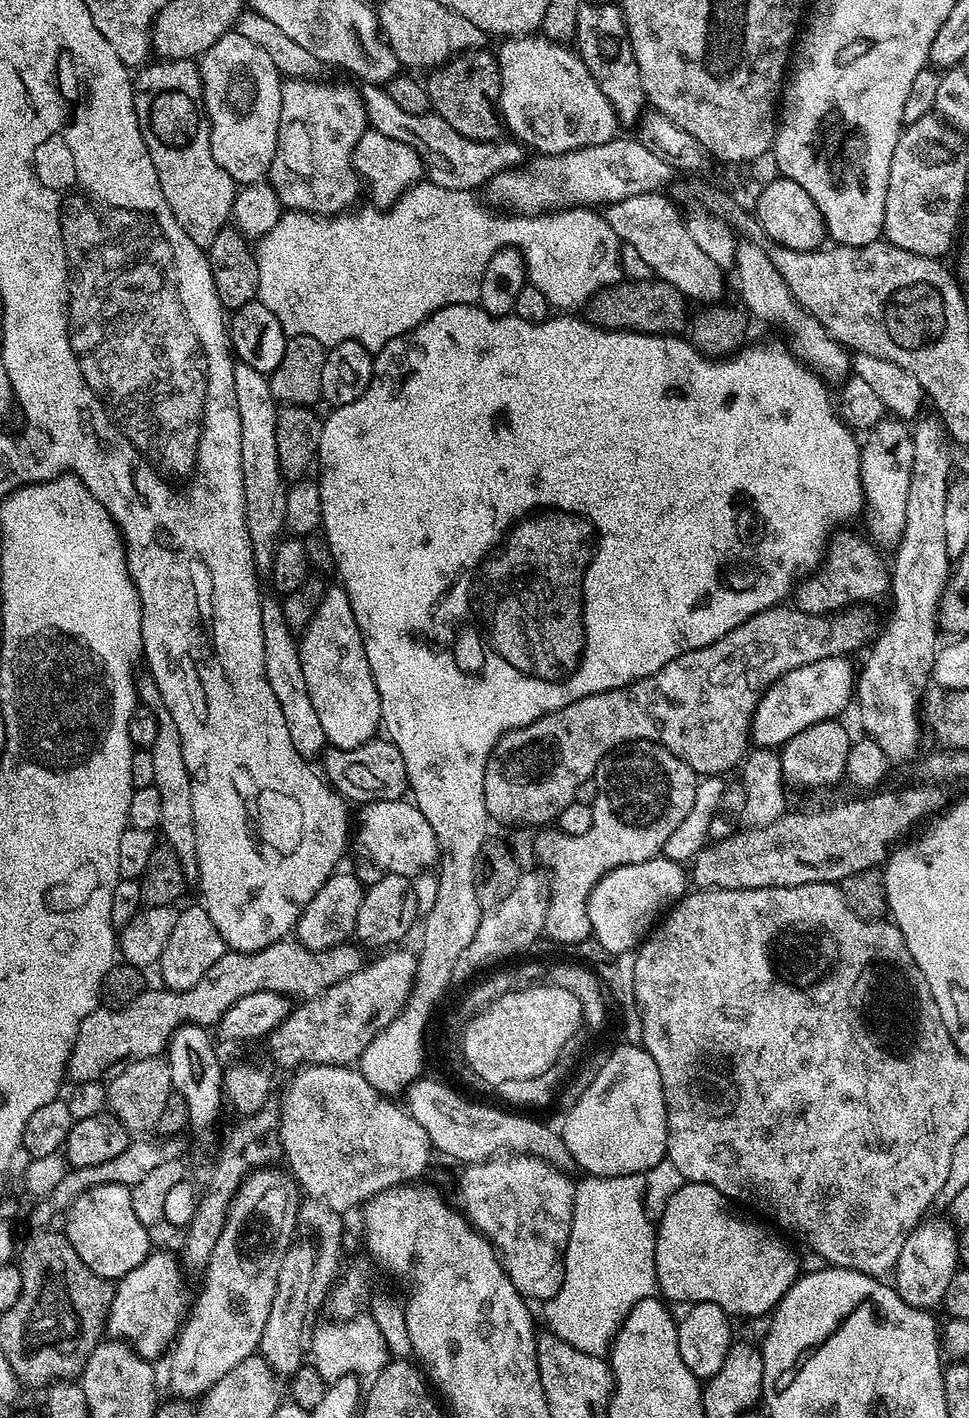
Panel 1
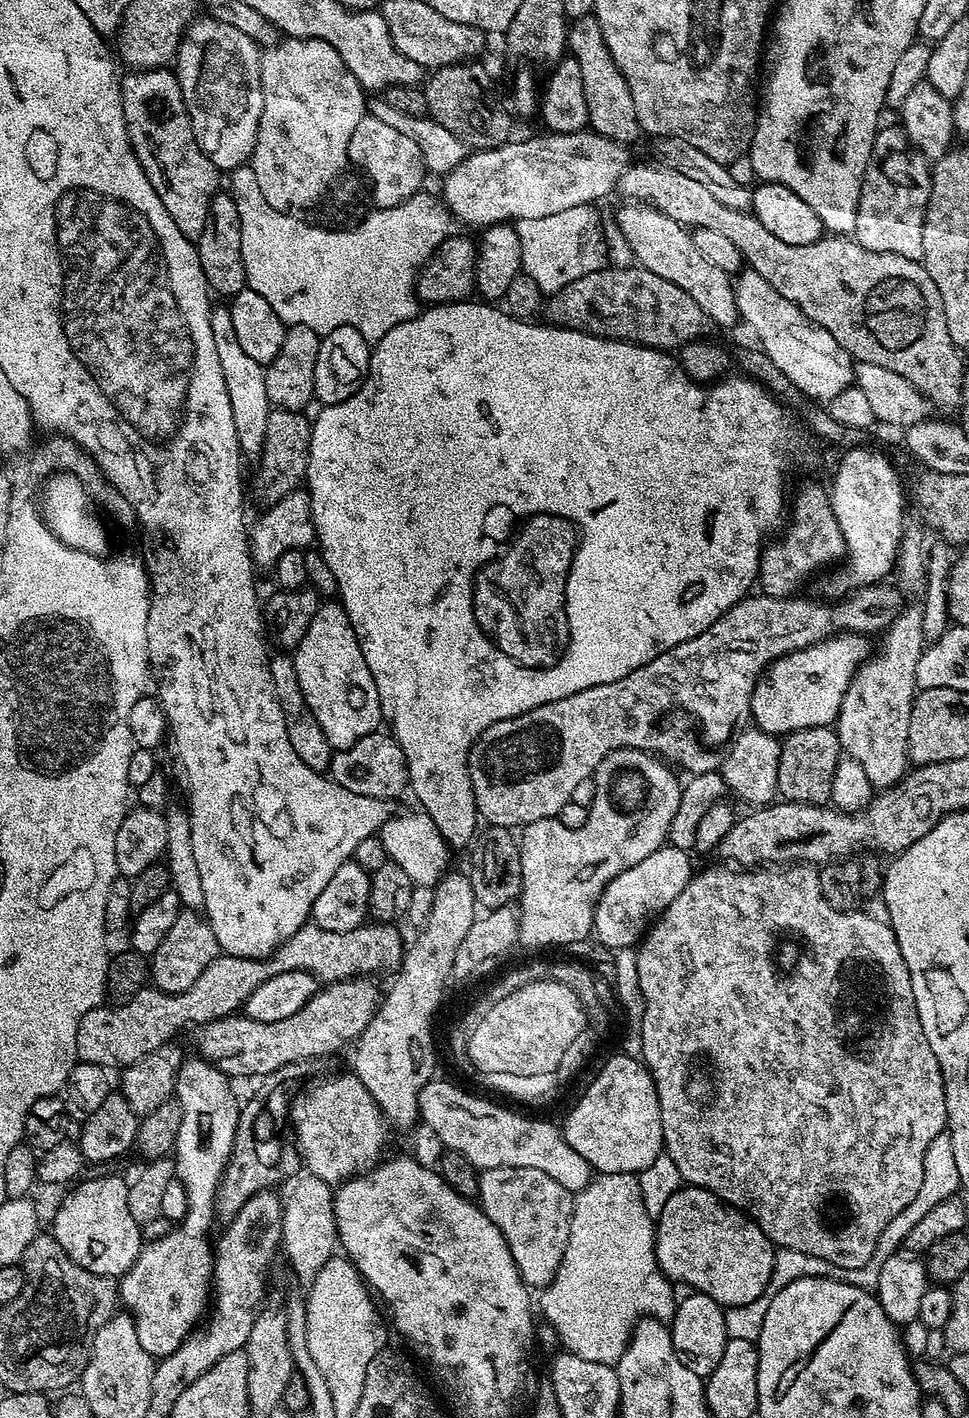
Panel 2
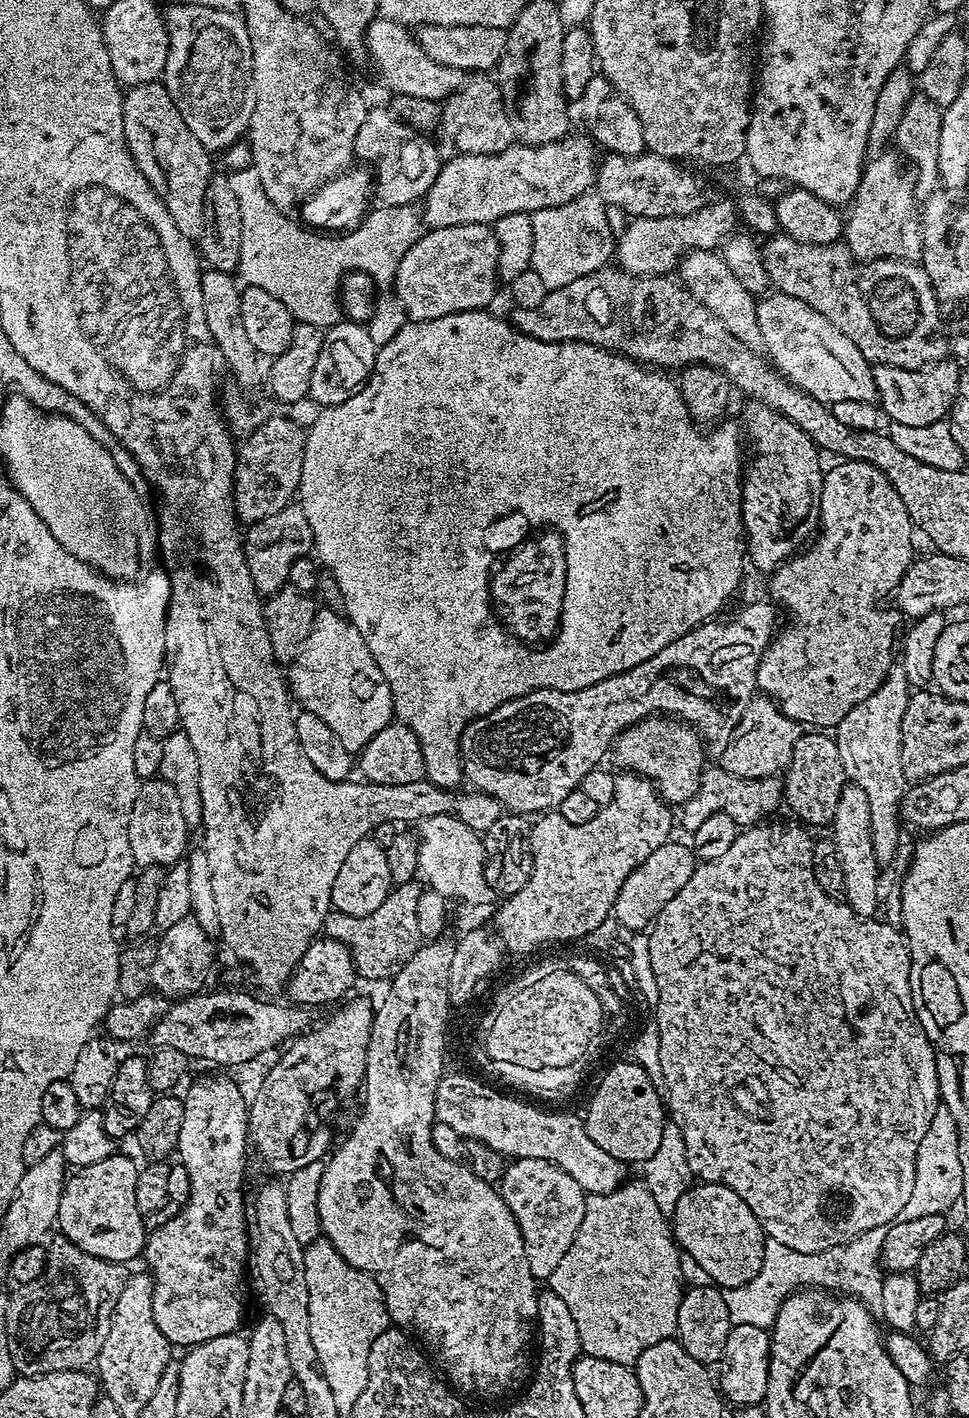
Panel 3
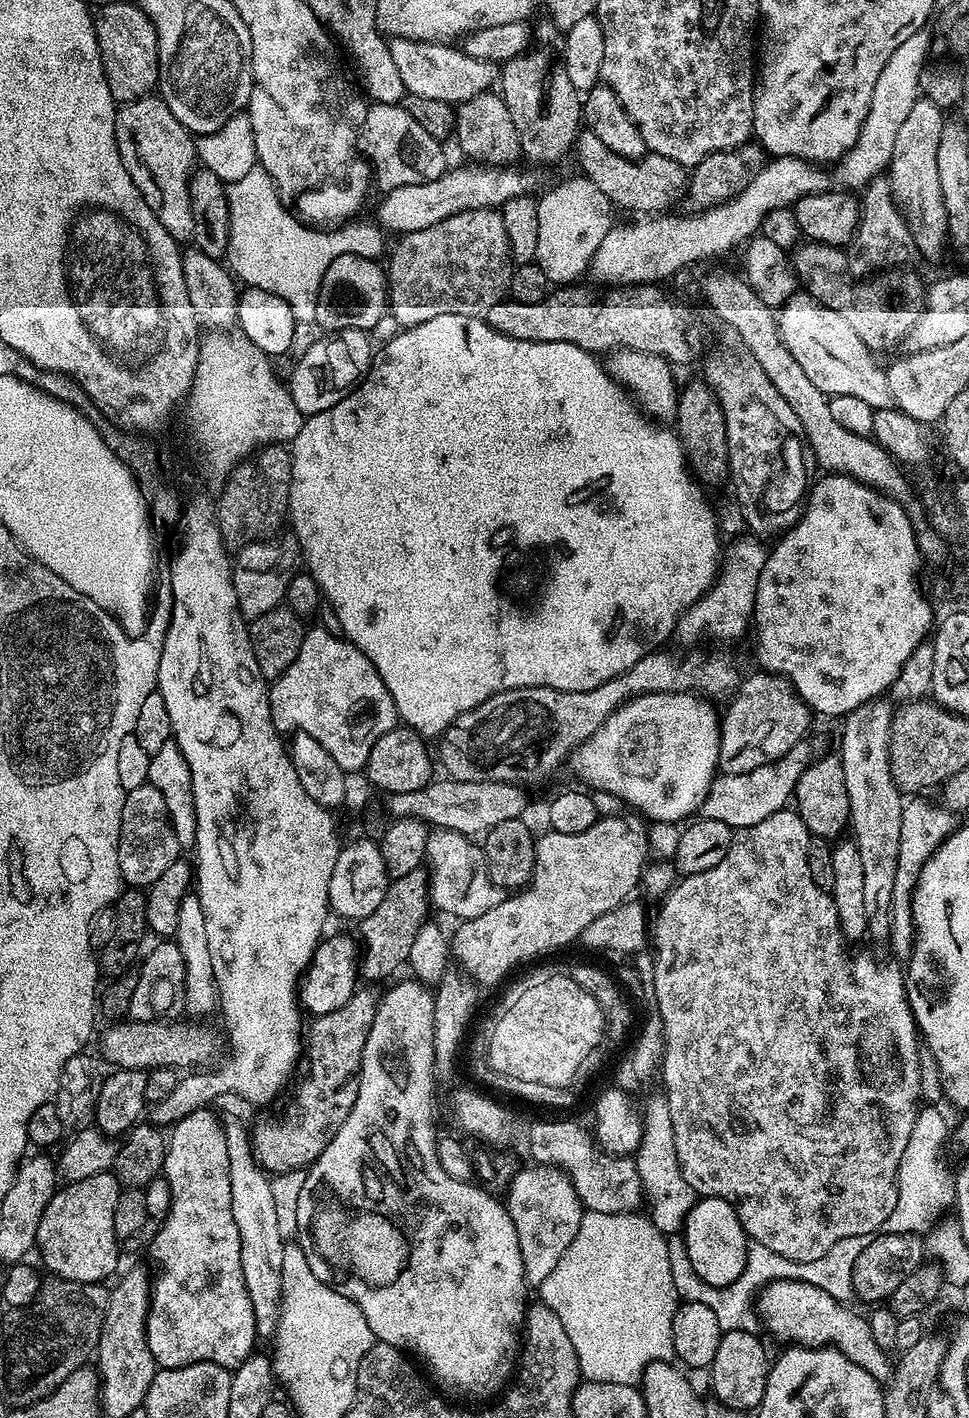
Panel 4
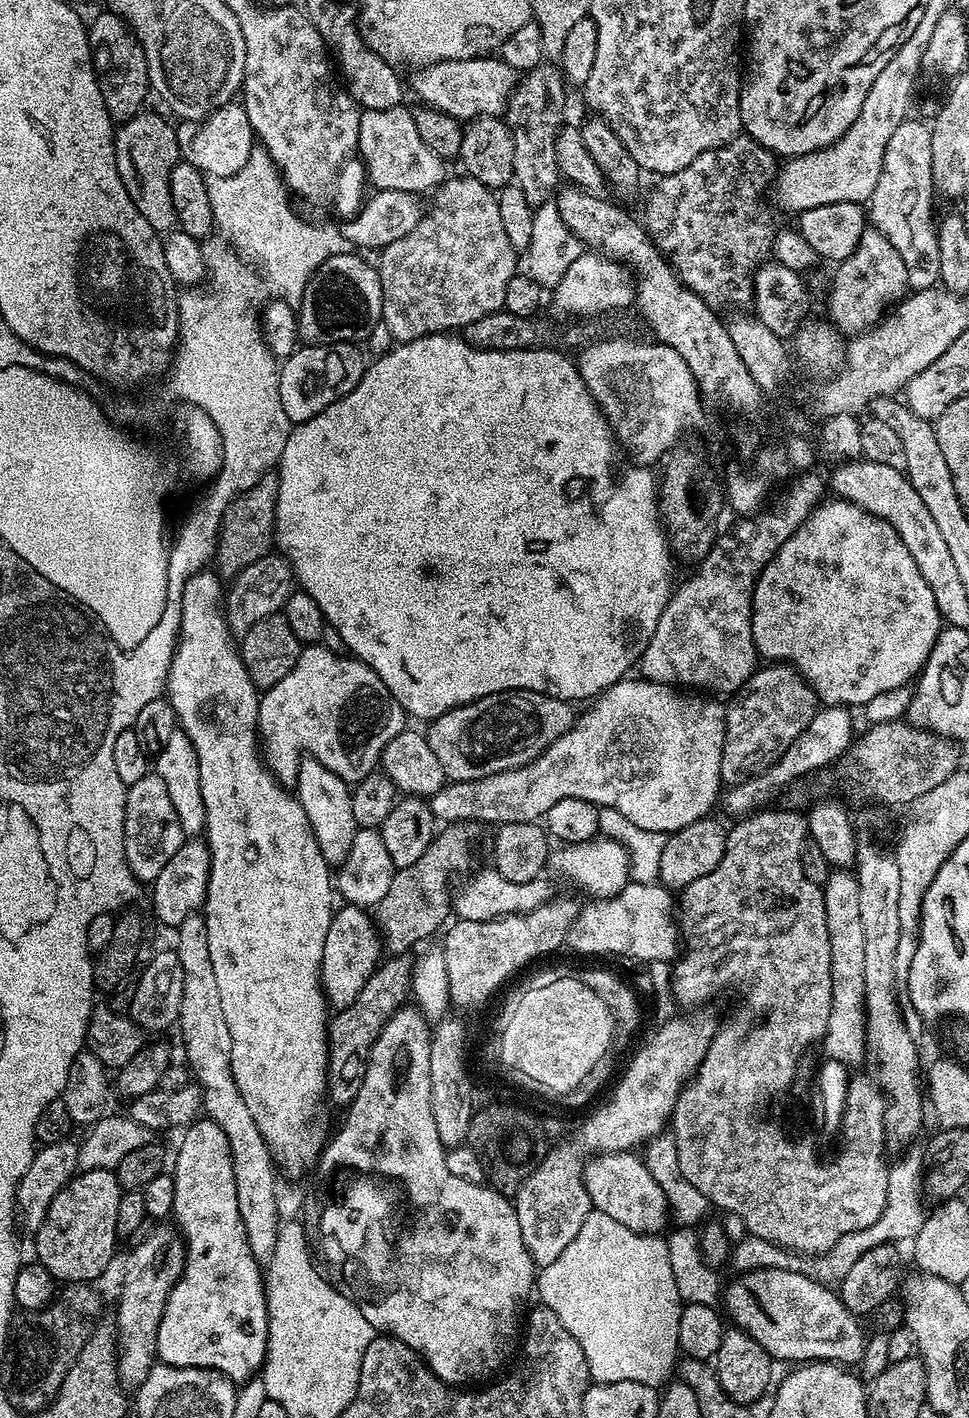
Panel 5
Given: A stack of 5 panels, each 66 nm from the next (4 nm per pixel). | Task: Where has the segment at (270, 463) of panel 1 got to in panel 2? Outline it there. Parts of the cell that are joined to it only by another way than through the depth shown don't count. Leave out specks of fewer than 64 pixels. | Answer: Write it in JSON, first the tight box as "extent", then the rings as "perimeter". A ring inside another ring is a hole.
{"extent":[208,307,270,458],"perimeter":[[[213,307],[208,313],[208,321],[213,331],[218,358],[221,359],[222,373],[225,374],[225,386],[228,387],[230,406],[233,407],[234,426],[237,428],[240,451],[245,457],[246,455],[252,458],[259,457],[270,411],[264,381],[265,369],[242,350],[242,346],[235,337],[234,326],[231,325],[231,314],[227,307]]]}

